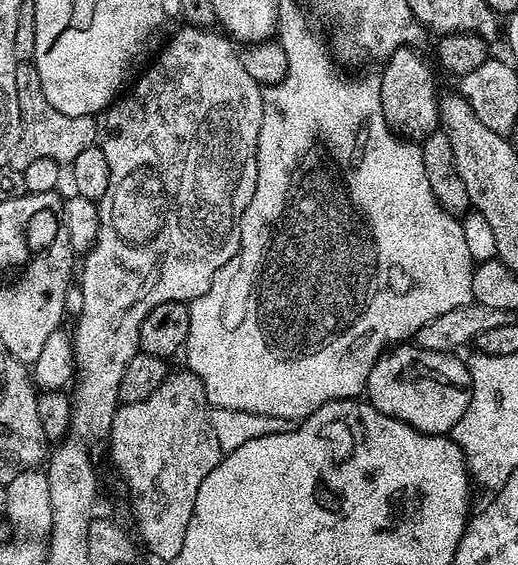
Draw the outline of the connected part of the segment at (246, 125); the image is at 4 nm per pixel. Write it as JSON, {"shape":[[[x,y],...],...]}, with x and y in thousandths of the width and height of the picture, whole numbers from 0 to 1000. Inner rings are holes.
{"shape":[[[359,44],[355,51],[313,85],[305,103],[301,97],[286,112],[278,129],[255,147],[257,161],[249,168],[243,165],[239,170],[228,172],[199,202],[203,223],[199,216],[199,235],[193,239],[191,257],[199,276],[207,276],[207,297],[214,304],[214,319],[207,326],[207,340],[199,352],[195,412],[180,441],[160,457],[164,480],[156,485],[156,558],[149,563],[149,591],[145,584],[139,593],[145,628],[145,681],[139,685],[143,690],[141,704],[137,703],[129,773],[110,789],[114,793],[104,804],[100,798],[91,818],[91,832],[102,837],[98,881],[110,881],[110,874],[125,874],[125,881],[133,881],[133,888],[141,888],[141,874],[149,874],[149,881],[156,881],[156,867],[172,867],[172,860],[191,860],[191,853],[125,853],[125,846],[141,846],[141,839],[156,839],[156,846],[164,846],[164,839],[191,839],[189,827],[180,819],[180,795],[193,782],[197,788],[214,765],[218,731],[228,720],[230,673],[236,671],[245,644],[272,619],[268,602],[272,568],[307,538],[317,535],[363,538],[373,529],[392,524],[392,517],[400,517],[400,510],[407,510],[423,474],[431,474],[431,467],[438,467],[438,460],[446,460],[446,453],[454,453],[458,441],[465,435],[465,384],[477,361],[485,361],[485,347],[492,340],[496,324],[496,257],[500,255],[500,227],[508,219],[506,154],[498,152],[492,142],[485,142],[485,135],[477,135],[477,120],[469,120],[459,83],[432,58],[382,53],[378,46],[367,44]]]}

